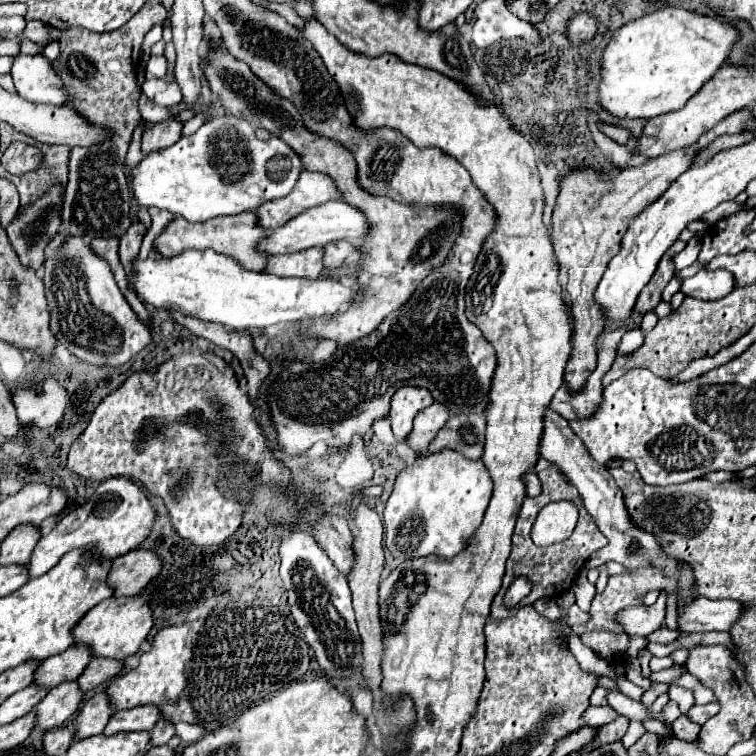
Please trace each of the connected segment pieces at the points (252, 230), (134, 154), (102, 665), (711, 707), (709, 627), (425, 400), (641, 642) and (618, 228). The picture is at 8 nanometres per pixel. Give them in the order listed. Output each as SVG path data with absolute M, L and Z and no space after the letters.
M253 211L227 215L227 217L217 217L217 219L209 219L205 223L189 223L187 219L175 217L171 223L165 225L161 235L153 241L153 249L159 251L163 257L173 257L173 255L179 255L185 249L207 249L209 247L217 253L223 253L223 255L229 255L229 257L237 259L237 263L241 263L245 269L261 271L265 267L267 255L261 255L257 251L257 243L263 237L265 237L265 229L261 229L257 225L257 217L255 217Z
M141 121L139 127L135 127L135 131L133 131L133 139L131 139L131 145L129 145L129 151L127 151L127 161L125 161L131 167L137 165L143 157L143 153L141 153L141 135L143 135L143 131L145 131L145 121Z
M93 659L89 663L89 667L85 669L85 673L79 677L79 685L83 689L83 693L101 687L103 683L115 679L125 667L125 661L117 661L117 659Z
M709 703L709 705L695 705L695 707L691 707L691 711L687 713L687 717L691 719L691 721L695 721L695 723L699 723L699 725L703 725L709 717L713 717L713 715L717 715L717 703Z
M695 599L685 606L677 618L679 631L729 631L741 615L741 603L737 601L711 601Z
M403 387L393 395L391 401L391 427L397 443L407 441L409 431L413 429L413 419L419 411L429 407L433 403L433 397L427 389L417 389L417 387Z
M629 635L630 642L626 653L626 659L636 658L638 653L646 647L648 639L636 635Z
M689 145L683 149L665 151L665 155L649 159L637 167L625 167L615 177L607 179L605 173L597 173L593 167L587 165L571 167L571 171L559 179L557 197L551 213L551 239L555 257L567 271L565 289L569 293L569 313L573 317L571 357L563 375L569 391L581 391L581 387L585 387L585 379L597 367L597 337L607 323L605 319L601 319L601 309L595 301L595 289L609 259L613 259L613 255L619 251L619 243L629 227L629 221L643 207L661 197L667 191L669 183L677 179L677 175L685 173L691 167L693 157L699 149L699 145Z

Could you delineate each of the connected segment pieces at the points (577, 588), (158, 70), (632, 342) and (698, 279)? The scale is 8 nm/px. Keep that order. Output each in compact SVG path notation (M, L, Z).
M581 571L581 573L577 573L577 579L575 579L575 583L573 583L573 593L575 593L575 599L577 599L577 605L583 609L583 611L587 611L589 609L589 603L591 603L591 599L595 597L595 585L591 585L589 581L587 581L587 573L585 571Z
M152 55L147 63L147 71L156 78L162 78L167 72L167 60L162 56Z
M633 329L629 331L623 341L621 341L621 347L619 347L619 353L633 353L645 339L645 333L641 333L641 329Z
M703 269L697 275L685 279L681 285L681 291L687 297L715 301L715 299L729 295L729 291L733 291L733 287L735 287L735 283L733 283L733 277L729 275L729 271L705 271Z

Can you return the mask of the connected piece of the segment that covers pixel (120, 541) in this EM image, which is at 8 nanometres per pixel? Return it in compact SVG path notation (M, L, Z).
M125 477L105 479L99 483L93 497L89 497L85 505L65 515L51 533L39 539L33 557L29 561L29 577L33 579L47 573L59 563L59 559L65 553L91 543L97 545L103 559L117 559L127 551L137 549L149 537L155 517L157 517L155 509L151 507L145 491L137 483Z

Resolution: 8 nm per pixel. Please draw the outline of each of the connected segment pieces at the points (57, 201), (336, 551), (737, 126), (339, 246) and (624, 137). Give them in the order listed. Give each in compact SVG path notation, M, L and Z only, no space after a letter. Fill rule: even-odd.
M53 187L53 191L49 191L49 195L37 199L29 207L19 207L15 219L9 223L9 227L7 227L9 241L11 241L13 249L17 251L19 259L21 259L21 263L25 267L37 269L37 267L43 265L43 261L45 261L45 247L49 245L49 241L61 229L61 203L63 203L63 195L65 195L63 187L61 187L61 191L57 191L57 187Z
M323 513L317 517L317 523L311 525L311 533L317 539L317 543L325 549L333 565L343 575L347 575L353 565L353 535L349 531L347 521L333 513Z
M743 109L743 111L737 111L733 115L729 115L727 119L723 119L721 123L717 123L711 131L707 131L705 135L701 135L701 139L697 141L699 145L709 145L709 141L715 141L719 135L725 135L725 133L741 133L743 131L743 123L747 119L753 119L753 113L749 109Z
M337 241L337 243L327 243L323 247L323 265L327 269L337 269L343 265L345 257L357 253L357 249L349 241Z
M599 123L597 127L599 127L599 131L601 131L601 133L605 133L609 139L613 139L613 141L615 141L615 143L619 143L619 145L625 145L625 143L631 139L631 133L629 133L627 129L623 129L623 127L607 125L607 123Z

